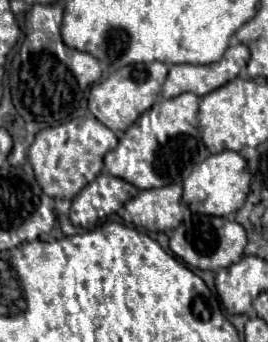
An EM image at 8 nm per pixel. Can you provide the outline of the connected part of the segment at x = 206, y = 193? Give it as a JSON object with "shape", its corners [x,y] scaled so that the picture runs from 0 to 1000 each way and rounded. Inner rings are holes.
{"shape":[[[869,439],[787,450],[750,480],[728,480],[720,503],[683,532],[683,591],[720,620],[743,620],[743,626],[854,632],[907,602],[907,591],[929,567],[929,526],[937,526],[937,509],[929,509],[922,474],[899,450],[884,450]]]}

